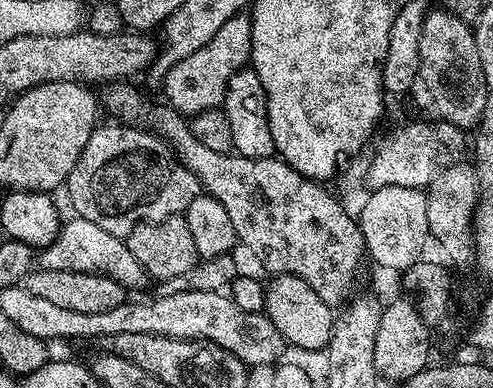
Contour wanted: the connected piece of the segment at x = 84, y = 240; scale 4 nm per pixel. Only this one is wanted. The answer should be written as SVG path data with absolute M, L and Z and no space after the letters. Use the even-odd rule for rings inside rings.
M76 216L70 217L70 219L70 222L69 219L62 221L61 230L55 236L55 240L51 240L51 244L40 251L40 269L58 270L59 272L83 272L84 274L106 274L108 278L125 287L126 291L133 292L133 290L144 288L145 282L147 283L146 272L139 264L139 260L135 260L135 256L131 256L124 240L103 232L103 228L99 228L99 224L91 224L91 220L83 220Z

